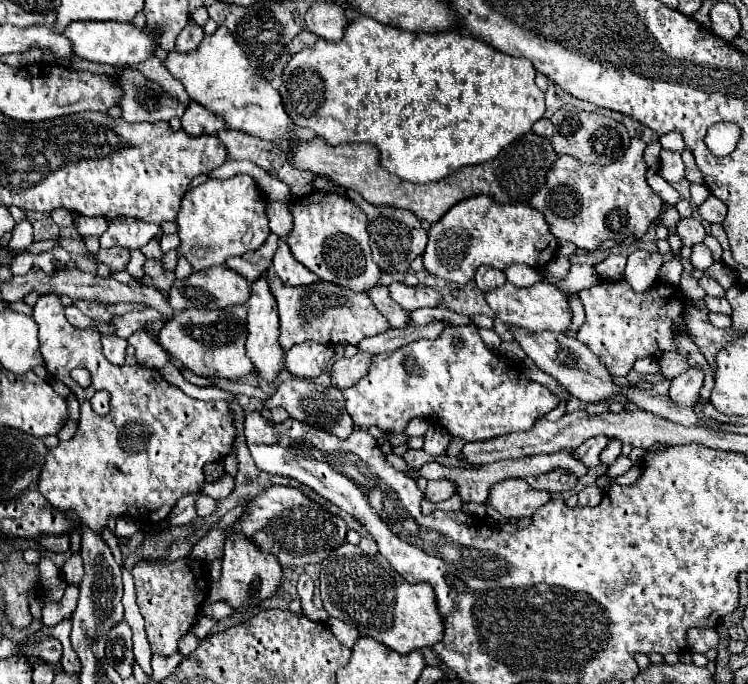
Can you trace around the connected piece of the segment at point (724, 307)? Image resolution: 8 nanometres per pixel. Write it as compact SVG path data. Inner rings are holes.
M706 295L704 301L706 301L706 307L710 311L714 311L714 313L724 313L724 315L732 313L732 307L730 307L730 303L726 299L716 299L716 297L708 297Z

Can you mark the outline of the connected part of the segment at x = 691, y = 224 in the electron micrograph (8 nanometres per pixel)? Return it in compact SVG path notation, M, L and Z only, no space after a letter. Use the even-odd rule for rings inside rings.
M692 217L680 219L676 229L678 229L678 237L682 239L682 245L688 245L688 247L700 243L704 239L704 235L706 235L702 223L698 219L692 219Z

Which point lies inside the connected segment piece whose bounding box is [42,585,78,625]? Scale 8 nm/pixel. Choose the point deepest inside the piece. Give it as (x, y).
(53, 613)

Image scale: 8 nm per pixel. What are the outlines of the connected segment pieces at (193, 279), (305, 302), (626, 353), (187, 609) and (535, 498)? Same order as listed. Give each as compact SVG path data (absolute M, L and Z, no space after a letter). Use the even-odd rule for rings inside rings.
M228 265L210 267L204 271L194 271L188 279L176 279L170 289L170 303L176 311L184 309L224 309L228 305L244 305L250 297L250 287L244 283L240 273L234 273Z
M270 273L270 287L278 301L278 311L280 311L282 351L288 351L292 345L304 341L318 341L324 345L336 345L346 341L358 345L364 337L378 335L390 329L386 317L382 317L382 313L374 309L368 291L352 291L326 281L316 281L314 285L304 285L304 287L288 287L274 273Z
M600 281L598 285L584 289L580 297L586 319L576 337L600 357L612 377L628 375L634 361L640 357L660 357L664 351L676 351L676 343L672 339L674 327L686 329L686 321L682 317L684 297L678 287L656 283L648 291L636 293L626 281Z
M188 559L166 563L166 561L140 561L132 569L134 585L136 585L136 603L146 621L146 635L152 647L152 653L174 655L178 649L178 639L184 637L198 615L206 595L208 595L208 575L200 575L200 583L196 575L184 567Z
M506 479L490 489L486 501L478 505L478 515L482 517L486 507L492 507L504 519L522 519L534 515L548 499L548 491L532 489L524 479Z

